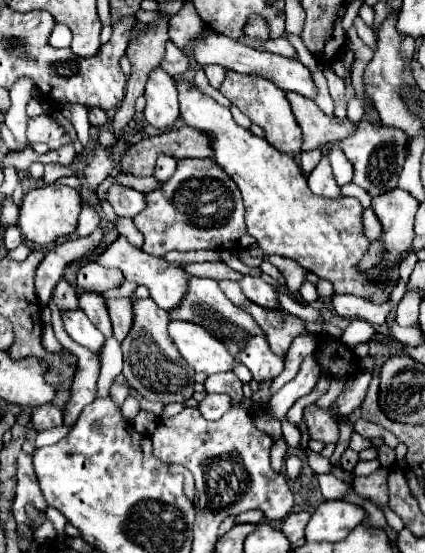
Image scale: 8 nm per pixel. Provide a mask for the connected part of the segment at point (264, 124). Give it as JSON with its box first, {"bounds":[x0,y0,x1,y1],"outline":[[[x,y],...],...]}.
{"bounds":[219,70,303,154],"outline":[[[229,70],[225,74],[225,80],[223,80],[219,90],[221,90],[223,96],[227,96],[231,100],[233,106],[237,106],[253,122],[253,126],[249,130],[255,136],[263,136],[263,130],[265,130],[267,142],[271,146],[275,146],[279,152],[285,152],[285,154],[299,154],[301,152],[303,140],[301,140],[297,120],[291,112],[291,106],[289,106],[287,98],[285,98],[285,92],[281,88],[277,88],[271,80],[255,76],[255,74],[239,74],[239,72]]]}

